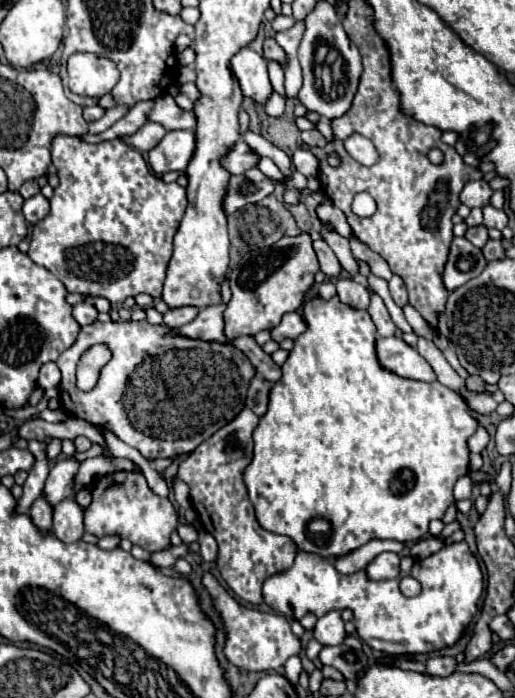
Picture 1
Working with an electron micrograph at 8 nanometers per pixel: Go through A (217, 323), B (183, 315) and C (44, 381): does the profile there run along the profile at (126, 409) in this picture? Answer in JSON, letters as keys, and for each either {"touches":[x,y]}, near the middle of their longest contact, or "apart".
{"A":{"touches":[197,338]},"B":{"touches":[168,326]},"C":{"touches":[60,373]}}

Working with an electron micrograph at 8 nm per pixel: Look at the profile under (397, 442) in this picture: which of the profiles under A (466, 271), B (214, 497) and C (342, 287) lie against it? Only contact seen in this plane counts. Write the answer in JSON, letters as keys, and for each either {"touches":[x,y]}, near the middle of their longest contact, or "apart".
{"A":"apart","B":{"touches":[251,501]},"C":{"touches":[349,306]}}

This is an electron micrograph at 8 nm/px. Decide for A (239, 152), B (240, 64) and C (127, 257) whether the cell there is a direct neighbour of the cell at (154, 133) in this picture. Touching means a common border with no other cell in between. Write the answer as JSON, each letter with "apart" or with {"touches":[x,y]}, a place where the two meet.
{"A":"apart","B":"apart","C":{"touches":[131,146]}}

